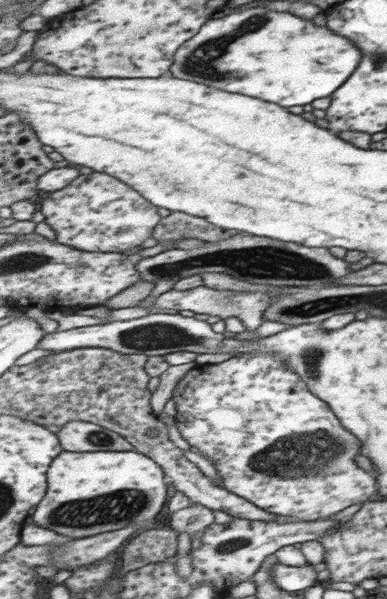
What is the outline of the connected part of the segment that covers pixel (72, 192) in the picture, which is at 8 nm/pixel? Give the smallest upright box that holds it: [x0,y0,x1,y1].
[39,173,162,253]

